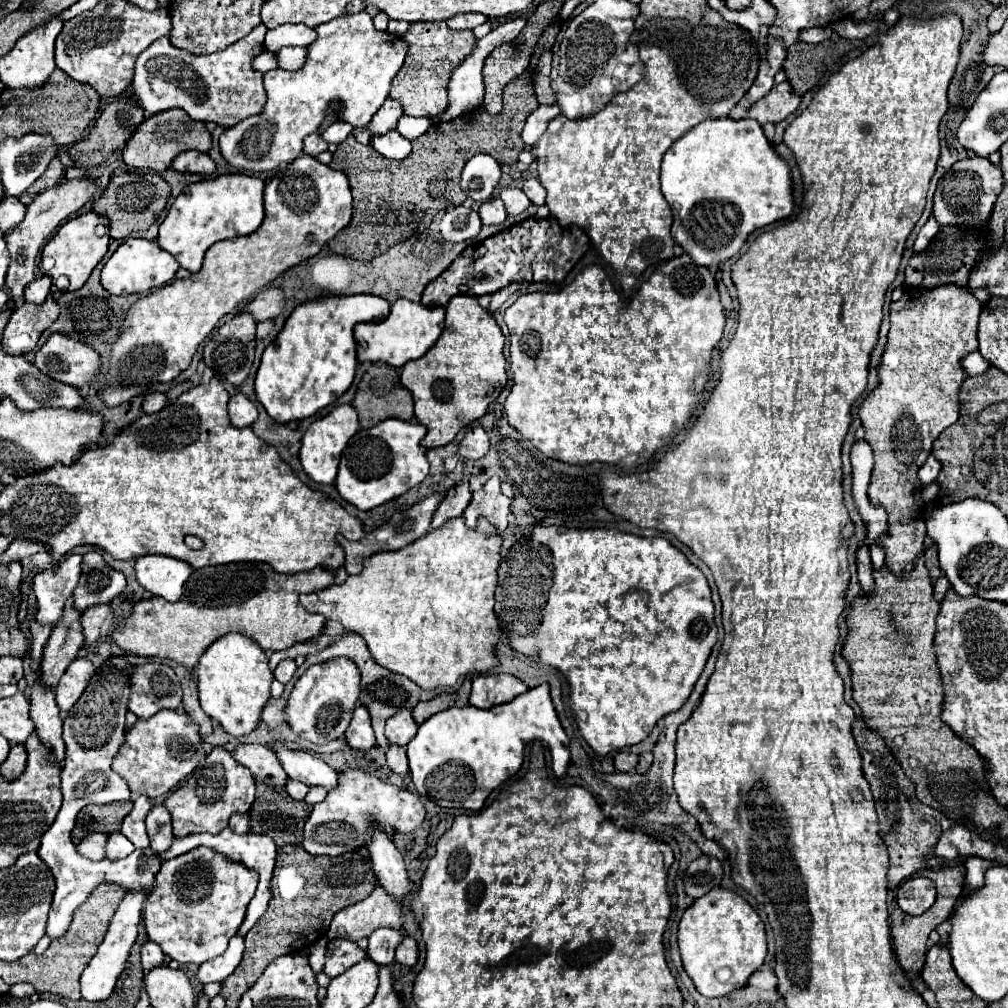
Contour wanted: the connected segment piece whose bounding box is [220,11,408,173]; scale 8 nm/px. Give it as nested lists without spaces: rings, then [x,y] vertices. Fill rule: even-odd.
[[[366,11],[332,19],[316,31],[318,39],[308,45],[308,57],[302,69],[272,69],[264,73],[268,101],[262,115],[240,121],[220,135],[222,157],[232,167],[262,173],[272,171],[282,163],[292,163],[302,155],[302,139],[318,131],[334,99],[342,99],[342,119],[354,129],[362,129],[372,121],[372,115],[388,97],[390,85],[400,71],[408,49],[400,37],[388,31],[376,31],[372,17]]]

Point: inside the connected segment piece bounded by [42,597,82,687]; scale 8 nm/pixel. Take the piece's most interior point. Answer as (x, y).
(66, 640)

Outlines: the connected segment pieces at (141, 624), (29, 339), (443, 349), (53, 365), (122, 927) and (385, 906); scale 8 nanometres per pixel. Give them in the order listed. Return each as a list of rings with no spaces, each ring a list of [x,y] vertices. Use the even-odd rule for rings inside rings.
[[[228,563],[228,565],[216,565],[216,567],[202,567],[192,571],[190,579],[186,581],[186,589],[182,599],[178,601],[166,601],[162,597],[150,597],[142,599],[134,605],[134,613],[122,621],[122,625],[112,633],[112,639],[120,645],[124,653],[136,653],[146,657],[166,657],[178,661],[184,669],[194,669],[198,663],[198,657],[210,645],[214,639],[234,631],[240,635],[250,637],[258,643],[262,651],[278,651],[292,647],[294,643],[306,643],[314,641],[322,635],[326,617],[324,615],[310,613],[304,608],[300,609],[298,595],[300,593],[312,593],[334,585],[334,571],[324,567],[314,567],[312,571],[300,571],[300,573],[276,573],[268,563]]]
[[[52,295],[42,305],[22,303],[12,311],[12,317],[2,333],[2,349],[10,355],[24,355],[36,349],[38,337],[58,317],[58,305]]]
[[[456,295],[456,297],[450,299],[450,303],[446,305],[446,327],[444,327],[440,339],[436,341],[436,345],[426,355],[422,355],[420,359],[406,363],[402,367],[402,373],[400,373],[402,387],[406,387],[414,397],[416,421],[422,423],[428,429],[426,437],[422,439],[422,447],[426,447],[426,449],[442,447],[442,445],[432,445],[432,425],[434,423],[438,423],[438,421],[452,423],[448,429],[450,429],[450,433],[458,435],[458,431],[462,427],[480,419],[486,413],[488,405],[492,401],[496,401],[496,397],[500,395],[500,391],[504,389],[504,385],[508,381],[506,369],[504,369],[506,359],[504,359],[504,353],[502,353],[502,347],[504,347],[504,335],[502,335],[500,327],[496,325],[494,317],[478,305],[476,297]]]
[[[52,335],[36,351],[34,365],[60,383],[82,387],[100,371],[100,355],[66,335]]]
[[[128,893],[124,897],[124,901],[120,903],[116,915],[112,917],[110,921],[110,927],[108,927],[108,933],[104,937],[104,941],[100,943],[94,959],[88,963],[88,967],[84,969],[82,977],[80,977],[80,985],[82,985],[82,997],[88,999],[88,1001],[104,1001],[110,997],[114,985],[116,985],[116,979],[120,977],[120,973],[124,971],[124,963],[130,955],[130,947],[134,945],[136,941],[136,935],[138,935],[138,923],[140,923],[140,911],[142,911],[142,903],[144,903],[146,895],[144,893]]]
[[[376,885],[364,901],[338,911],[326,935],[328,939],[340,937],[358,941],[370,937],[380,927],[402,929],[402,911],[400,903],[390,893],[382,885]]]

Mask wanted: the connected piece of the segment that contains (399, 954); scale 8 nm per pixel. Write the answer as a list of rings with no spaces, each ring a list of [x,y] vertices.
[[[404,935],[404,939],[400,941],[400,945],[396,947],[396,961],[400,965],[406,965],[406,967],[412,967],[418,959],[418,947],[416,947],[416,941],[410,937],[410,935]]]

